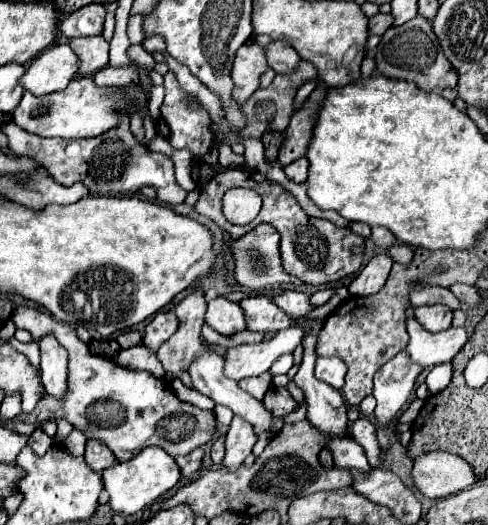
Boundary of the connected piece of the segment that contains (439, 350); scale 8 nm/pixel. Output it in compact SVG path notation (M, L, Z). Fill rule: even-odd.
M415 317L407 318L407 332L409 343L405 347L405 353L413 363L421 365L423 369L433 369L437 365L451 363L451 359L467 343L465 329L451 327L447 331L429 333L419 325Z

